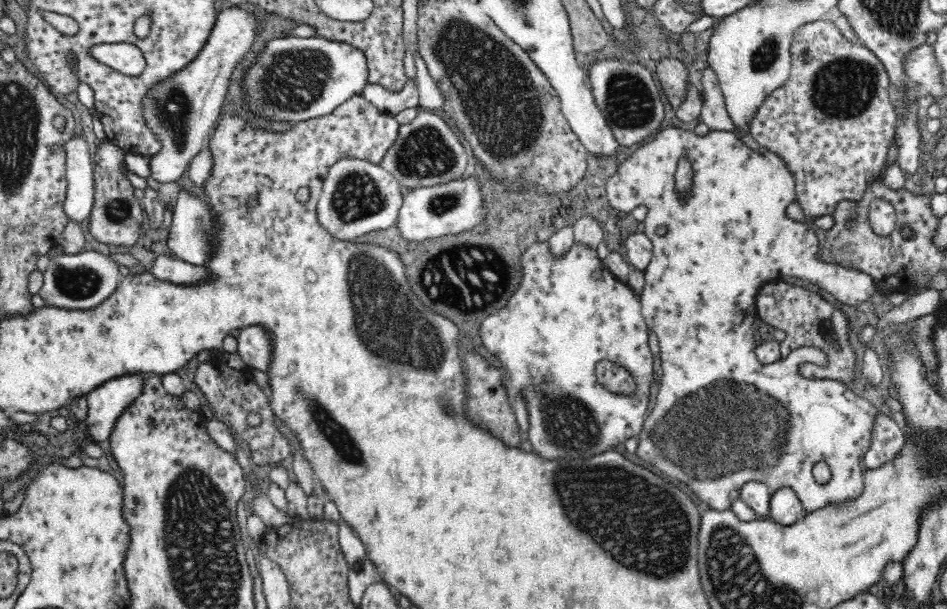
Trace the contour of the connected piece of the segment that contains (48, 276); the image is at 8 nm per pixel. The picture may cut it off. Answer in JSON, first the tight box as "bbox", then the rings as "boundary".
{"bbox":[38,250,122,310],"boundary":[[[94,250],[58,255],[49,260],[49,265],[43,272],[44,282],[38,295],[46,301],[46,305],[60,309],[88,310],[96,308],[114,294],[122,278],[118,265],[112,261],[110,255],[104,255]]]}

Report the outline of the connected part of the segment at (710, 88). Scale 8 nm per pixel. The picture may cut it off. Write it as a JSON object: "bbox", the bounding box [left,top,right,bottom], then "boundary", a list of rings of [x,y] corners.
{"bbox":[701,66,761,152],"boundary":[[[709,66],[703,70],[701,82],[703,84],[701,122],[704,122],[709,130],[732,131],[738,139],[740,138],[742,143],[756,150],[756,152],[760,152],[761,146],[759,142],[756,142],[750,133],[737,128],[734,121],[732,121],[732,117],[730,117],[725,107],[725,98],[718,77]]]}

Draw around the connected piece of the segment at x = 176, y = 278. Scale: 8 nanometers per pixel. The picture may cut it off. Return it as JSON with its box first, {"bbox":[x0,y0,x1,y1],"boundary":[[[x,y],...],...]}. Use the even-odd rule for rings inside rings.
{"bbox":[148,254,209,285],"boundary":[[[170,254],[159,255],[155,258],[152,268],[148,272],[162,282],[174,285],[195,285],[209,277],[209,272],[204,265],[193,265],[176,259]]]}

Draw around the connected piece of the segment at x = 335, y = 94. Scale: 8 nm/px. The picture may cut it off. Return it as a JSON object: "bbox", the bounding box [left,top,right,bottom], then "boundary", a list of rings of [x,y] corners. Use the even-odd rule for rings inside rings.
{"bbox":[242,36,368,122],"boundary":[[[320,36],[289,37],[269,40],[242,81],[247,94],[247,110],[258,116],[277,121],[304,122],[311,118],[332,114],[335,108],[349,98],[360,95],[368,84],[368,63],[360,49],[348,43],[332,41]]]}

